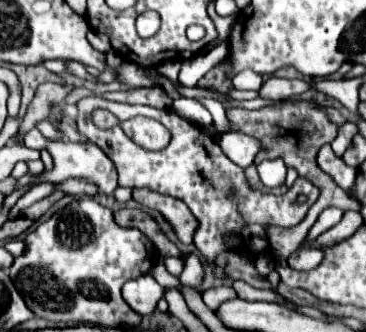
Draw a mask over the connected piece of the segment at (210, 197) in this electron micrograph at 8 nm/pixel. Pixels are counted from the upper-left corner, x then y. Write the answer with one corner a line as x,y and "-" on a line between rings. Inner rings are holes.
88,96
82,98
78,104
78,130
84,134
92,144
100,146
110,160
114,162
118,170
118,184
126,188
144,188
148,186
154,192
168,194
174,198
180,198
188,204
196,220
200,222
198,232
194,234
194,244
202,252
202,256
214,266
214,258
226,250
222,236
226,232
238,232
242,236
242,242
248,250
254,254
268,250
268,238
266,238
266,224
278,224
278,226
296,226
302,222
306,216
308,208
316,202
318,198
318,188
310,184
304,178
298,178
296,184
284,194
284,196
274,196
274,194
262,194
250,188
246,182
244,170
230,162
222,148
216,144
214,138
208,138
200,126
184,120
176,112
168,110
158,110
152,106
132,106
132,104
120,104
120,102
110,102
104,100
102,96
-
96,108
106,108
116,114
116,118
128,120
128,116
150,116
154,120
160,120
172,134
172,140
168,148
160,152
148,152
134,144
120,126
114,126
110,130
100,130
94,126
90,114
-
298,194
306,194
306,202
300,204
296,198

